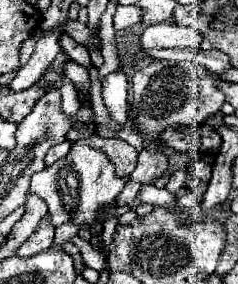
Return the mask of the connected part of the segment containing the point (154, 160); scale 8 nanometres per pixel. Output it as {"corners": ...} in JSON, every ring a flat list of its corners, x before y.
{"corners":[[139,152,137,168,127,176,127,180,135,180,139,184,153,184,161,178,167,170,167,154,165,156,151,156,149,152]]}

